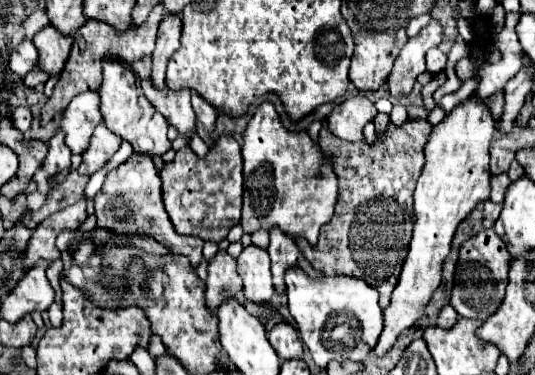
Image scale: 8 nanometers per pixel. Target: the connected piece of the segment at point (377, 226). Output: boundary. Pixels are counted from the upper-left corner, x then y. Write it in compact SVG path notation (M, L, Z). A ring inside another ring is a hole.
M410 120L404 126L394 126L390 124L388 132L384 138L378 138L374 146L368 146L364 140L362 142L342 142L340 138L334 138L330 130L322 128L320 130L320 146L322 152L330 158L334 174L338 176L338 200L336 200L336 212L328 224L322 226L320 230L320 240L316 246L310 246L308 242L298 240L296 246L304 254L304 258L312 264L314 270L334 276L356 276L362 278L366 284L376 288L380 292L380 306L388 308L390 304L390 294L394 286L398 284L398 270L402 268L402 262L406 258L406 246L410 244L410 230L414 228L414 210L412 210L412 192L416 186L418 176L422 174L424 168L424 146L430 136L430 122L428 120ZM362 206L394 206L390 214L382 214L382 222L374 218L366 218L366 222L358 222L358 210Z

